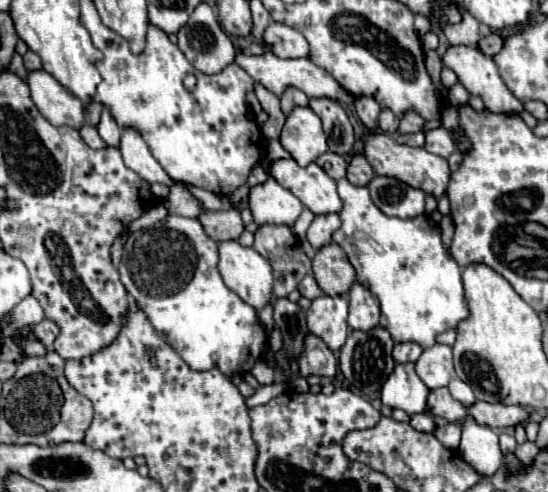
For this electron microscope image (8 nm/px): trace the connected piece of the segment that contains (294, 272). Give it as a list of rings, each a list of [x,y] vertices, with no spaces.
[[[261,225],[255,233],[253,249],[273,265],[275,297],[287,297],[311,269],[311,259],[297,249],[297,239],[289,225]]]

